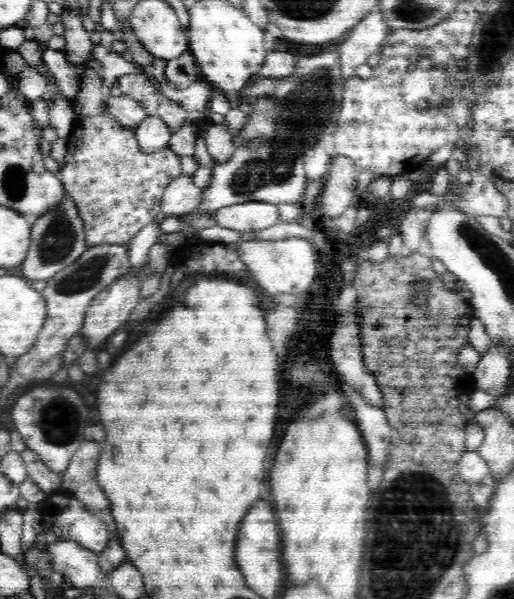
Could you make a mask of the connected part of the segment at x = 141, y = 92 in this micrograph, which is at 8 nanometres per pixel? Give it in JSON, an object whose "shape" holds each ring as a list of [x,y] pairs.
{"shape":[[[145,73],[122,75],[117,80],[123,95],[138,101],[149,116],[161,118],[169,126],[171,135],[187,120],[186,109],[157,92],[153,80],[149,80]]]}

